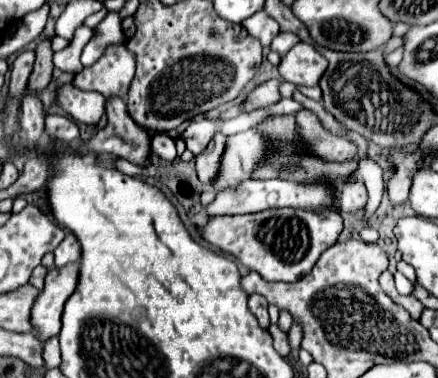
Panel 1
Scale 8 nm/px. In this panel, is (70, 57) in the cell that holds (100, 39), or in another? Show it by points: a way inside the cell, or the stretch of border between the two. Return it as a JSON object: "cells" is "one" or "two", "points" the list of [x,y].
{"cells":"two","points":[[83,67],[80,57],[82,51],[84,50],[84,47],[92,38],[93,29]]}

